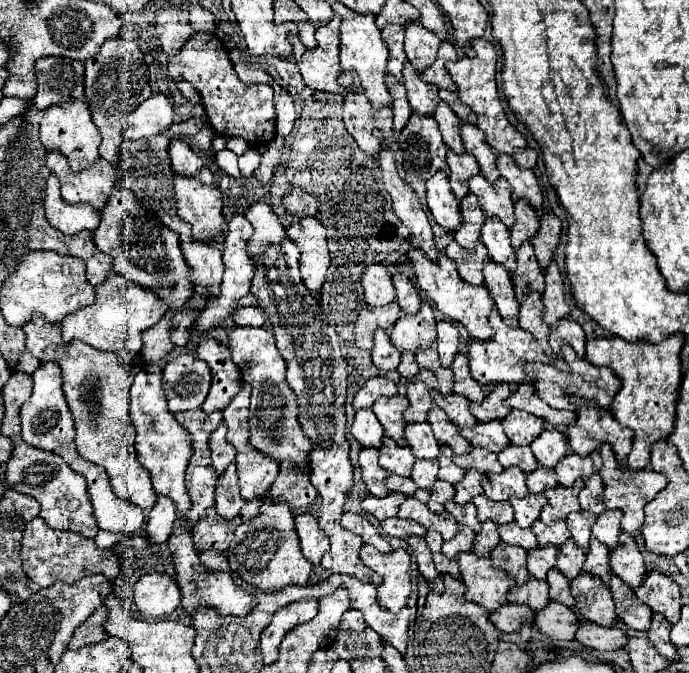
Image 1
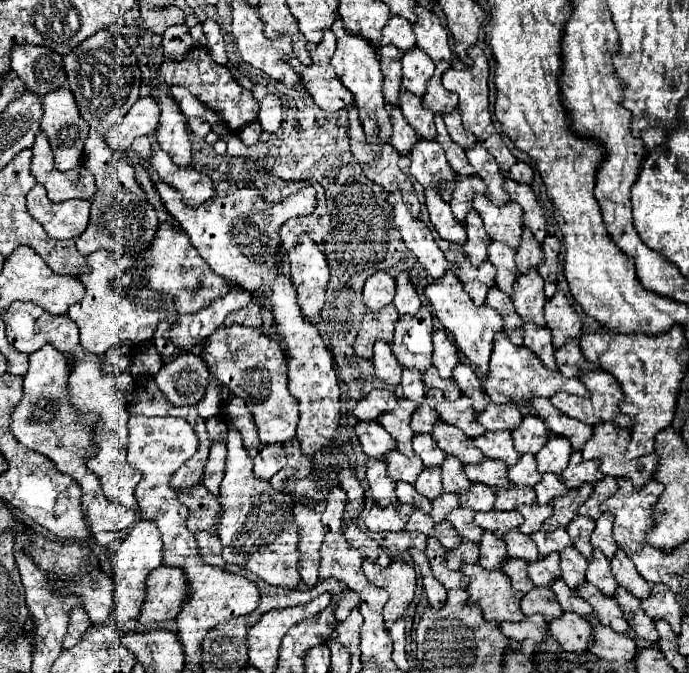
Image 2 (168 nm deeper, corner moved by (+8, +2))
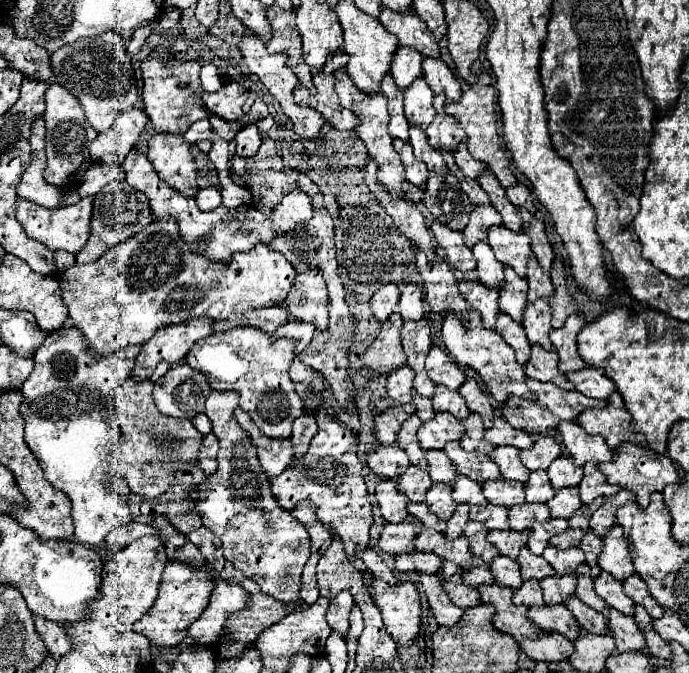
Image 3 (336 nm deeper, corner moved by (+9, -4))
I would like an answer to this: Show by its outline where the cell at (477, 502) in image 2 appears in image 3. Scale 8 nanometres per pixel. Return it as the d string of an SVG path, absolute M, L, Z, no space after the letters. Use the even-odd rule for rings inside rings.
M491 503L485 505L485 507L471 507L471 521L481 521L485 523L489 529L509 529L509 523L507 523L507 515L509 515L509 509L505 507L493 507Z

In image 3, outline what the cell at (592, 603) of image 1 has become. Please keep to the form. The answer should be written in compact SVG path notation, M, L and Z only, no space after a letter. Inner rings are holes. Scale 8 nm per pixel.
M609 609L609 631L615 637L617 651L643 651L645 649L645 639L641 629L637 627L633 617L621 615L619 611Z

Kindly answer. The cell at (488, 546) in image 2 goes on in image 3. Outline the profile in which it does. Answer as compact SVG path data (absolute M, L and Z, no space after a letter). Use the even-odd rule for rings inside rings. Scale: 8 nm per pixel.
M499 555L491 563L491 573L493 573L493 577L495 577L495 581L499 585L507 585L511 589L519 589L523 585L521 575L519 575L519 563L513 561L513 559L509 559L509 557Z

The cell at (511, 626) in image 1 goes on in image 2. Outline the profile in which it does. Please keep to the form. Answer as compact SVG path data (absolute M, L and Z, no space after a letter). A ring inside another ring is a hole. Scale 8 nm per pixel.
M530 615L518 623L512 621L504 621L500 625L500 631L514 641L524 641L524 639L534 639L536 643L544 641L548 637L546 633L546 617L544 615Z

